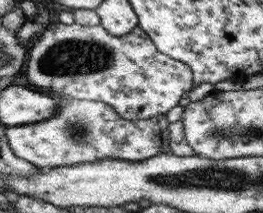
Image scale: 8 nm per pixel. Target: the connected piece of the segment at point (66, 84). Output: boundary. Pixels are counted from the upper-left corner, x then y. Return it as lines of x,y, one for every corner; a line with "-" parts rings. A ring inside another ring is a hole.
49,23
45,30
35,36
27,61
27,80
37,90
55,97
69,96
75,100
91,100
108,104
122,117
130,121
150,119
167,114
179,104
181,96
193,90
193,75
190,65
163,53
145,29
134,28
130,35
114,36
103,25
83,26
77,23

